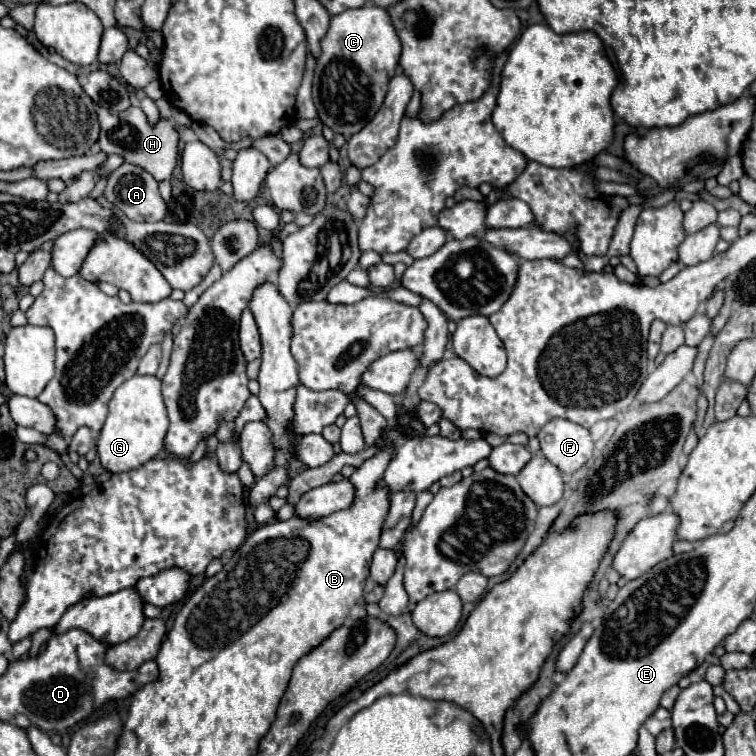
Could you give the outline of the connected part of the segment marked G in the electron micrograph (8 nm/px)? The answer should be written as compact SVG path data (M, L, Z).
M141 376L125 380L109 402L109 414L97 440L97 454L105 470L125 472L139 468L163 450L163 438L169 428L167 408L161 396L161 380L157 376Z

